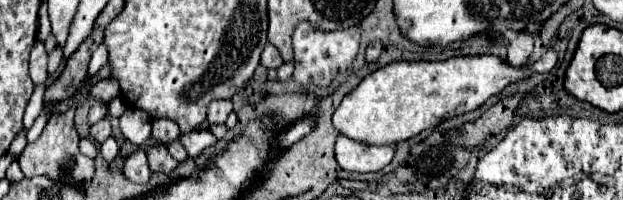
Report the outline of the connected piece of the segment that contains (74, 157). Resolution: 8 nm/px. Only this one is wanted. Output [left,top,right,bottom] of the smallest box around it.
[18,108,94,182]

